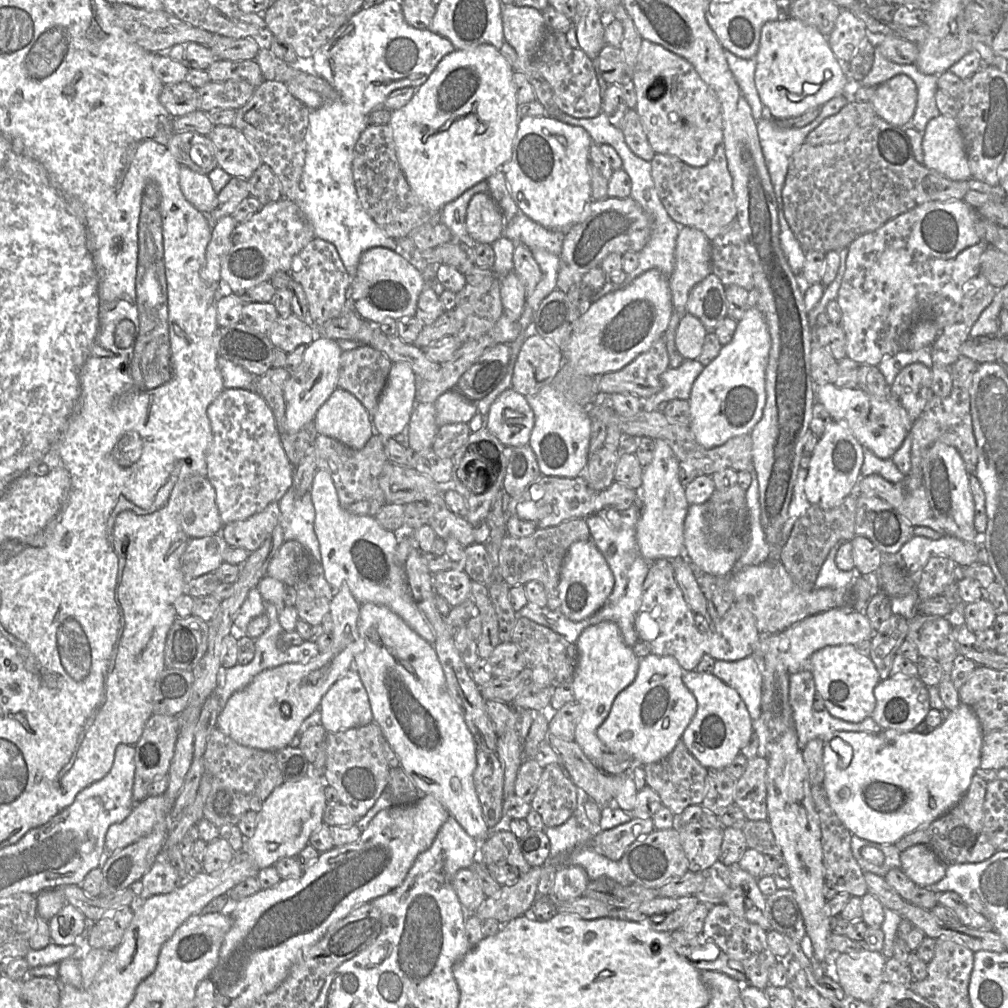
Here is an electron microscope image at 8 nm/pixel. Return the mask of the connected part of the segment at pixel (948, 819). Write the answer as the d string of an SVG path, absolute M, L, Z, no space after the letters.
M974 774L967 792L950 811L929 825L920 827L899 839L895 845L900 852L916 845L928 846L945 865L982 862L997 852L983 826L987 782Z

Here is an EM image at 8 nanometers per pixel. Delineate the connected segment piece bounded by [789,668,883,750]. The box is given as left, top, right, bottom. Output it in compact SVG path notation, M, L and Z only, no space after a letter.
M803 668L794 674L790 674L789 703L792 708L793 720L797 730L798 745L802 750L810 740L820 738L826 742L833 737L835 732L838 731L878 733L883 730L872 717L867 717L859 723L852 723L832 716L827 709L816 711L813 708L815 694L816 689L814 678L809 668Z

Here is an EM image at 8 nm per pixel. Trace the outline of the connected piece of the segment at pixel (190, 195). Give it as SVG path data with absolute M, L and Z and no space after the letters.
M180 166L179 185L186 200L200 212L208 214L216 206L217 193L208 175Z

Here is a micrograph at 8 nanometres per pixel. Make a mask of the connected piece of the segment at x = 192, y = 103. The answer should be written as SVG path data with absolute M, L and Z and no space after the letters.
M186 81L164 85L159 100L173 118L199 108L197 90Z

